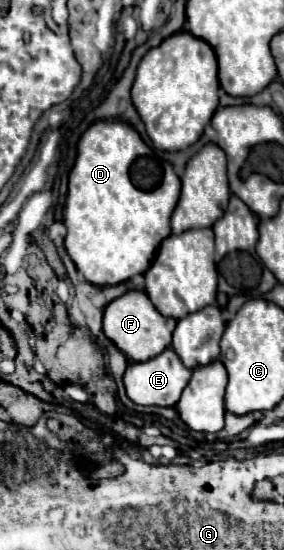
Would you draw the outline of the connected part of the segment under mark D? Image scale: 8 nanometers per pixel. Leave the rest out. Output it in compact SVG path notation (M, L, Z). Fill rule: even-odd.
M95 122L87 128L87 132L81 136L79 140L79 146L77 146L79 154L77 154L77 162L69 174L69 192L67 192L67 204L65 204L65 226L67 226L67 236L65 236L65 250L67 254L71 256L71 260L75 262L77 270L95 286L115 286L115 284L121 284L137 274L145 274L149 264L153 262L155 258L155 252L161 244L161 240L165 240L169 234L171 234L171 224L169 224L169 218L173 214L173 208L177 206L177 200L180 197L181 180L173 166L161 158L157 158L157 154L141 140L141 136L137 134L135 128L131 128L129 124L125 122Z

